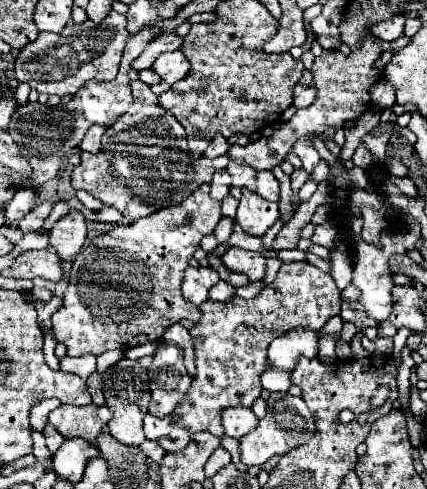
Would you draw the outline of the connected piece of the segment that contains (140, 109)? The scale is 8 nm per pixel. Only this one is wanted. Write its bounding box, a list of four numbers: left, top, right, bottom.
[127,80,165,118]

